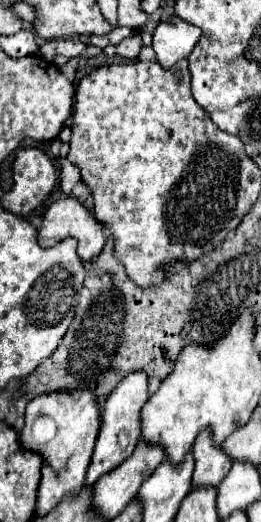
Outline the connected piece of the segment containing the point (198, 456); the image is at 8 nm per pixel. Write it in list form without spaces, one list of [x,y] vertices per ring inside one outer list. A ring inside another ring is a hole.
[[[204,429],[198,435],[192,451],[194,451],[194,459],[196,459],[192,485],[218,487],[234,463],[232,457],[228,457],[224,453],[224,449],[212,441],[212,433],[208,429]]]

